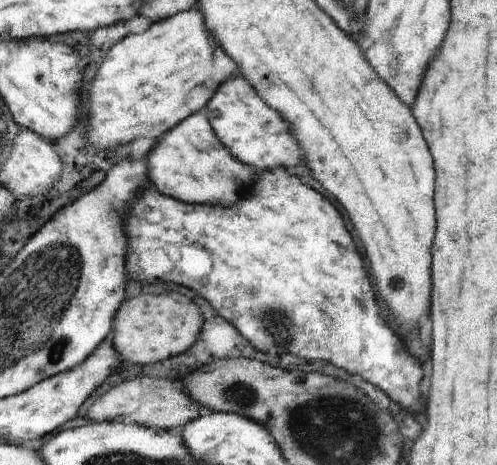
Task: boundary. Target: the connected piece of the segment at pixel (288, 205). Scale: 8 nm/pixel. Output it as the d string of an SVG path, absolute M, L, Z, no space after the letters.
M284 168L257 172L257 179L253 184L245 190L236 204L232 204L230 208L218 208L218 210L212 204L206 204L206 206L204 204L186 204L186 202L182 204L180 200L176 200L172 196L166 198L158 190L152 190L152 192L148 190L146 194L142 194L142 198L140 198L140 202L136 206L136 212L128 220L128 234L130 234L130 244L132 244L130 246L130 256L128 256L130 272L134 276L138 276L138 278L142 274L142 280L144 282L160 282L160 280L164 280L164 282L178 282L178 284L184 284L188 288L198 290L204 298L208 298L214 304L214 308L228 322L232 322L242 332L242 336L252 344L252 348L262 354L270 354L274 358L280 358L282 354L290 353L296 357L304 358L306 361L310 360L310 362L318 362L318 360L322 362L324 360L324 362L328 362L333 366L344 368L350 374L362 376L370 384L378 386L390 400L394 400L396 404L400 404L404 410L408 410L412 414L424 412L426 410L426 402L424 402L424 398L420 394L420 380L422 380L424 374L422 374L420 362L412 354L406 352L406 348L400 342L400 338L392 332L392 328L380 316L378 306L374 302L374 294L372 294L372 282L366 276L362 258L360 258L360 254L356 250L354 240L348 234L348 230L346 230L346 226L344 226L342 216L338 214L338 210L332 206L330 200L326 200L316 190L304 186L298 180L298 177L290 174Z

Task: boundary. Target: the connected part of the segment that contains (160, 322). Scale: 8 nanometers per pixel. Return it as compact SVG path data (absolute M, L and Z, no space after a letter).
M142 294L122 302L118 319L114 324L112 335L114 346L122 360L130 360L134 364L148 362L165 362L169 357L180 356L190 350L202 337L205 330L205 318L200 304L184 294L168 294L168 296L152 296Z

